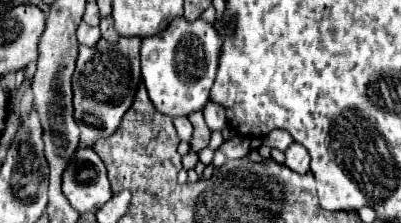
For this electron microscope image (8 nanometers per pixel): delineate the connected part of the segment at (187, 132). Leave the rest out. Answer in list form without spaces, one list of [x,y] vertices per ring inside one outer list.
[[[176,117],[174,119],[174,127],[176,127],[176,133],[180,137],[180,141],[190,141],[192,137],[192,123],[188,121],[188,117]]]

